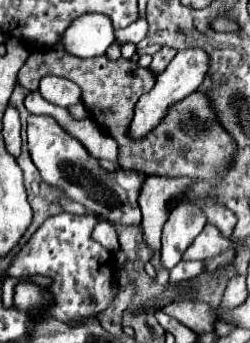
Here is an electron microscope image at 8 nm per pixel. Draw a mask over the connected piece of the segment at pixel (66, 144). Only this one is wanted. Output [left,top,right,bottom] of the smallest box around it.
[28,116,146,226]

